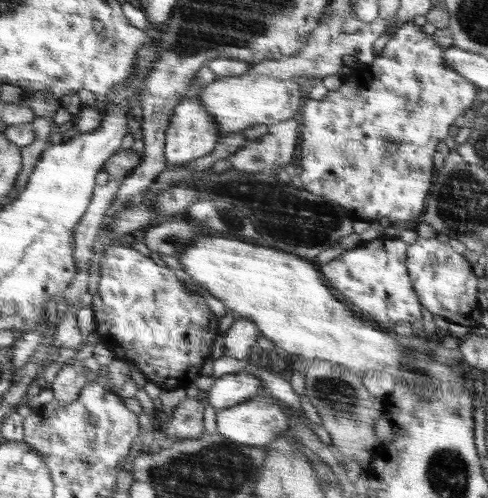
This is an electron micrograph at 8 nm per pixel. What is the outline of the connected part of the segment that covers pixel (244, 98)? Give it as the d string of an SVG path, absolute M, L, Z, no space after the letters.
M262 74L217 77L198 94L202 106L215 116L219 137L242 131L256 123L271 126L294 118L300 112L302 97L302 85L292 78L280 80L276 76Z

